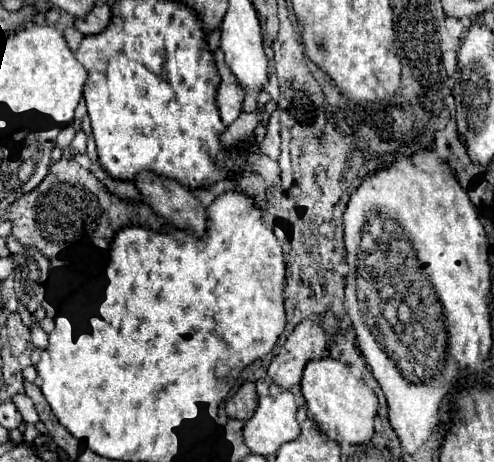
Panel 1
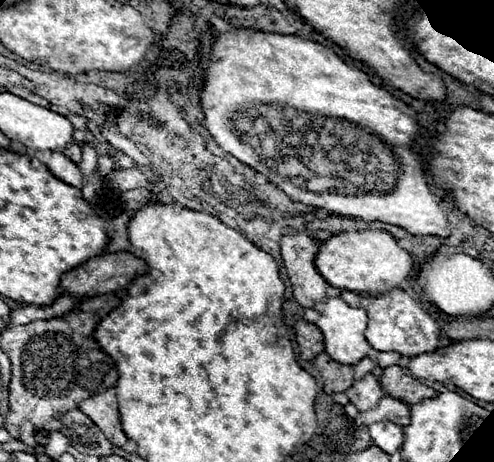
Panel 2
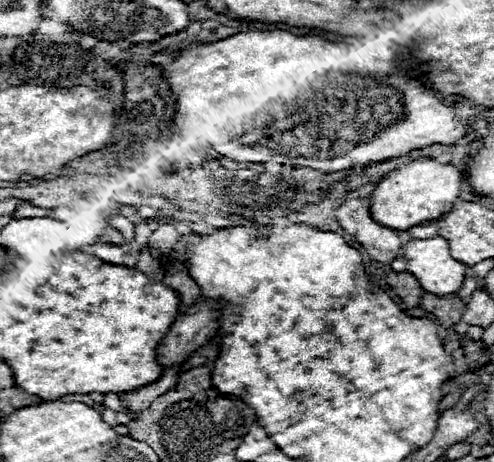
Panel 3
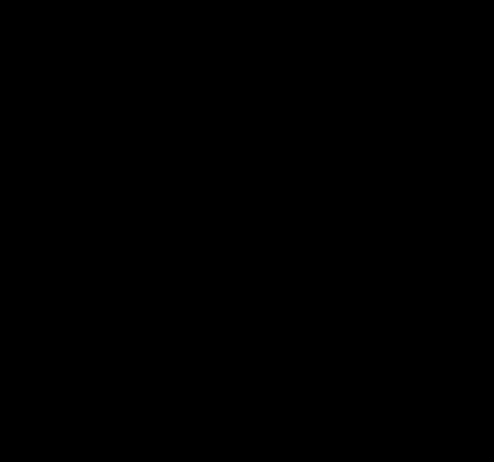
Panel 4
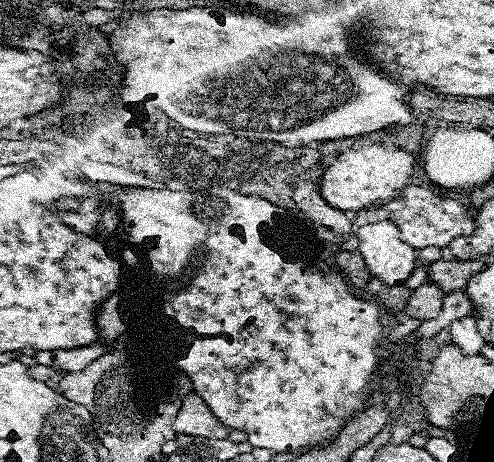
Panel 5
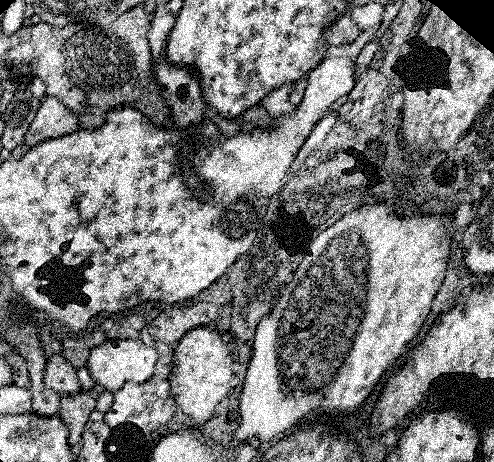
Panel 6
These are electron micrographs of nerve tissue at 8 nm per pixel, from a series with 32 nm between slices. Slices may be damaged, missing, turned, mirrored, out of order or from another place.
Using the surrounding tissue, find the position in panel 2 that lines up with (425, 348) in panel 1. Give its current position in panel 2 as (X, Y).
(376, 162)

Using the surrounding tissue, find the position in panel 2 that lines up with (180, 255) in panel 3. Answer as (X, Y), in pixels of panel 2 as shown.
(125, 203)

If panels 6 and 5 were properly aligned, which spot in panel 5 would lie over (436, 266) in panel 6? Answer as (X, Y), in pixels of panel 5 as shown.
(150, 19)

